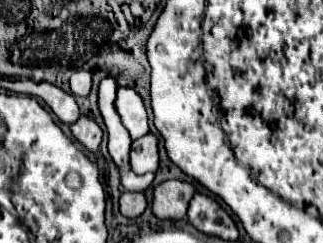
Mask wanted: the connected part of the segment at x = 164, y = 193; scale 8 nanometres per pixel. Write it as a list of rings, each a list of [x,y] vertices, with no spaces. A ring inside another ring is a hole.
[[[166,180],[154,188],[152,210],[158,218],[180,220],[186,216],[188,204],[194,194],[196,194],[196,188],[192,182]]]

